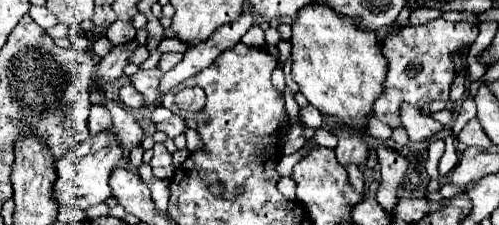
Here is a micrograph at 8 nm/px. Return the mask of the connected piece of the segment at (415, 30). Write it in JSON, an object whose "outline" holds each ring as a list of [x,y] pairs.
{"outline":[[[442,17],[422,23],[406,25],[398,35],[386,35],[382,51],[388,61],[388,75],[384,93],[374,101],[374,115],[390,125],[400,127],[400,105],[410,103],[414,107],[430,105],[430,101],[448,101],[450,85],[456,79],[454,57],[462,45],[472,43],[478,35],[478,27],[472,23],[448,23]]]}

